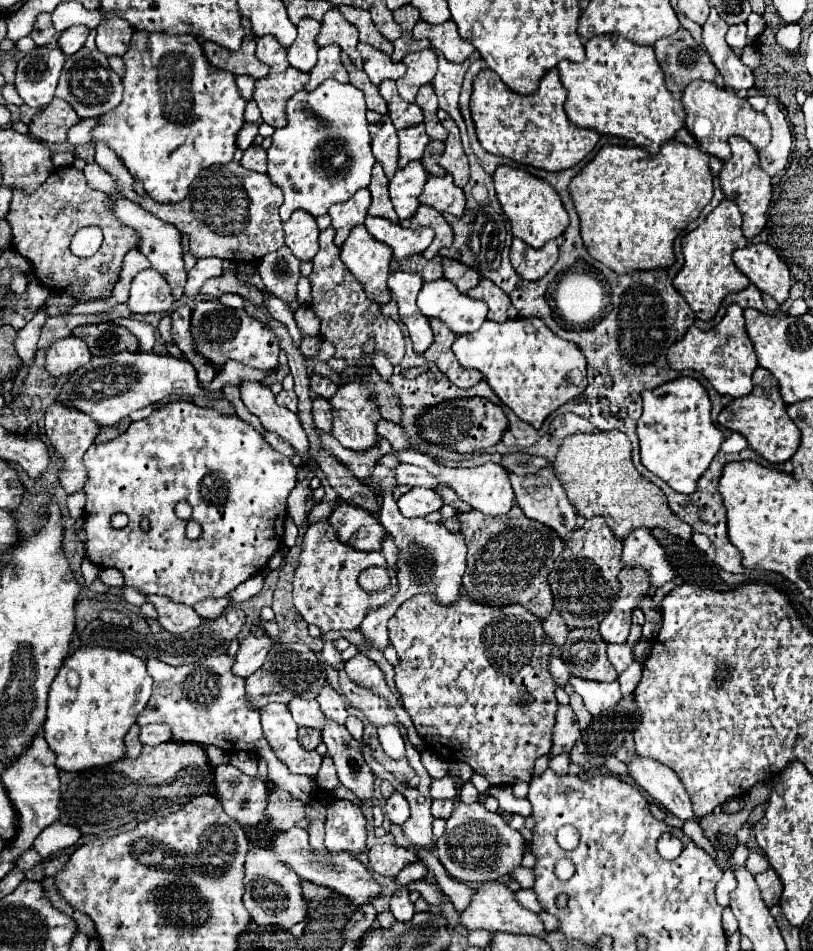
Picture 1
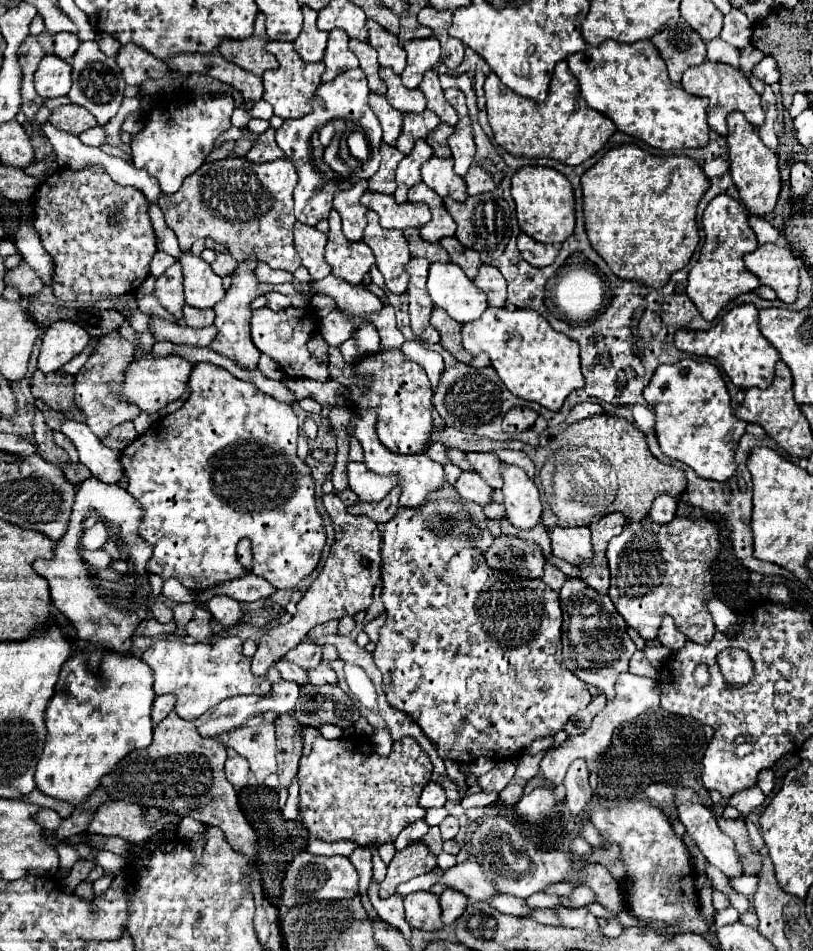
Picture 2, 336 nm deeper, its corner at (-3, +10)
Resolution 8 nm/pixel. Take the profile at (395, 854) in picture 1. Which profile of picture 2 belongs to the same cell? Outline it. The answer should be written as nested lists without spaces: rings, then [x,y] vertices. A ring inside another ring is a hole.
[[[414,843],[402,851],[396,853],[392,863],[387,866],[387,873],[382,882],[380,897],[390,897],[395,893],[396,888],[412,877],[418,877],[422,873],[428,873],[436,867],[436,857],[428,851],[424,843]]]

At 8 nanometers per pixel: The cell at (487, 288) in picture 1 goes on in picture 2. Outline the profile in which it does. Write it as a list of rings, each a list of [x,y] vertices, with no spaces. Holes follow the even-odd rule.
[[[480,265],[480,273],[474,283],[488,295],[490,307],[504,307],[506,301],[506,279],[494,265]]]

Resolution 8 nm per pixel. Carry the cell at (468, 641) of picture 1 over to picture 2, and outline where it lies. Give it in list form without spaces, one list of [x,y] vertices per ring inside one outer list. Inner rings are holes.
[[[438,499],[428,501],[426,505],[420,505],[418,509],[402,507],[398,515],[388,521],[382,529],[384,545],[382,545],[382,601],[388,613],[386,623],[380,629],[380,639],[376,643],[374,661],[376,667],[382,671],[382,687],[386,693],[386,701],[390,707],[408,713],[424,731],[424,735],[436,745],[442,759],[454,759],[456,763],[472,763],[478,757],[486,757],[492,761],[512,761],[514,757],[522,755],[524,747],[528,747],[534,739],[544,739],[550,735],[556,735],[564,723],[584,709],[592,695],[586,689],[586,683],[574,677],[564,667],[562,661],[562,647],[560,647],[560,629],[562,629],[562,609],[558,601],[558,593],[552,591],[542,579],[526,579],[526,577],[514,577],[506,575],[498,569],[492,569],[486,565],[486,557],[480,551],[476,537],[482,533],[480,527],[474,525],[472,517],[462,509],[462,501],[458,499]]]

